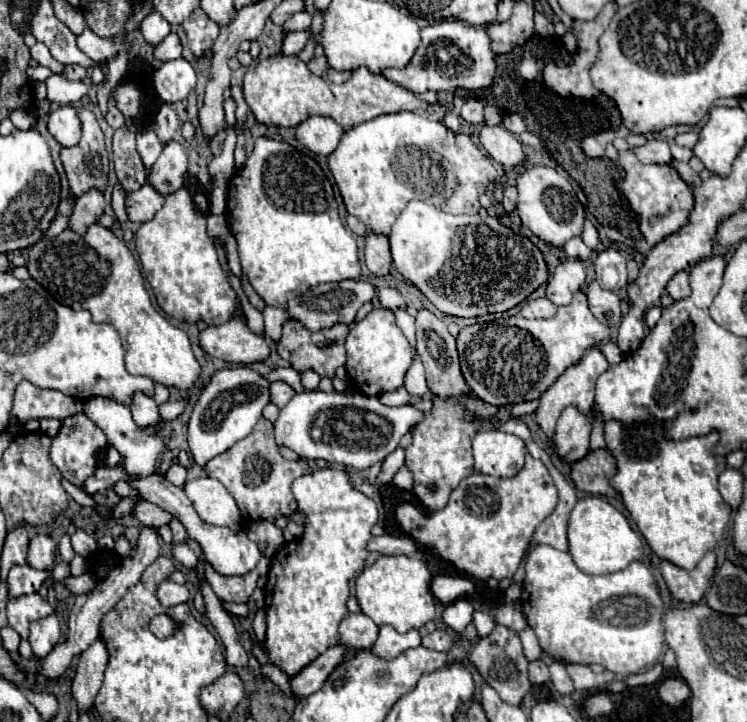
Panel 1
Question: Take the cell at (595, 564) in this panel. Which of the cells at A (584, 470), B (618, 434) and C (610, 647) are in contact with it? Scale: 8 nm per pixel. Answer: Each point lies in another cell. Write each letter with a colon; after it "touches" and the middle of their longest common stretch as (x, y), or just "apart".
A: touches (596, 495)
B: touches (642, 538)
C: touches (598, 574)

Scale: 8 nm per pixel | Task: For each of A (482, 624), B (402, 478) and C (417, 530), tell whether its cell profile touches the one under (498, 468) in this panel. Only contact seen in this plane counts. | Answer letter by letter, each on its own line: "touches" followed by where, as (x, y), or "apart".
A: apart
B: apart
C: touches (503, 477)

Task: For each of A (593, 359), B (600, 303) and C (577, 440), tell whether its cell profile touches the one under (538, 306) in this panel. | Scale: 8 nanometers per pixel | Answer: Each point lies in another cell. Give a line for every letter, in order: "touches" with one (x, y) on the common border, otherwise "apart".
A: apart
B: apart
C: apart

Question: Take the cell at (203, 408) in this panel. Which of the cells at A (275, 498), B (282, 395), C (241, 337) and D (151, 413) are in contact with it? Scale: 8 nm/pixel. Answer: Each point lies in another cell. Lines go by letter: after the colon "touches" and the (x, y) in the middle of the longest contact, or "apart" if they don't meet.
A: touches (233, 444)
B: touches (269, 392)
C: touches (241, 364)
D: apart

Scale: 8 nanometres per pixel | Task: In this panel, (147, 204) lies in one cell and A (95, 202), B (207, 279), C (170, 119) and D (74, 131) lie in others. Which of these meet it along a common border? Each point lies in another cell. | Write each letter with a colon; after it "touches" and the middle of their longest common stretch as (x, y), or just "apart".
A: apart
B: touches (155, 212)
C: apart
D: apart

